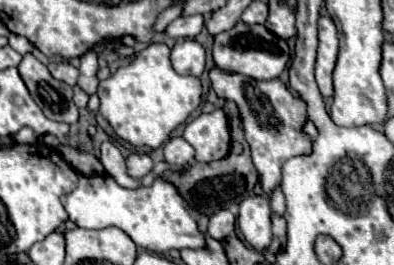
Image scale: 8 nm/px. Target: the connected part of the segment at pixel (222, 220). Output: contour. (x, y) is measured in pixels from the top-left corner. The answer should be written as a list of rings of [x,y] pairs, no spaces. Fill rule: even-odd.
[[[221,209],[219,213],[213,213],[207,227],[209,235],[217,241],[223,241],[231,233],[235,233],[235,215],[229,209]]]

